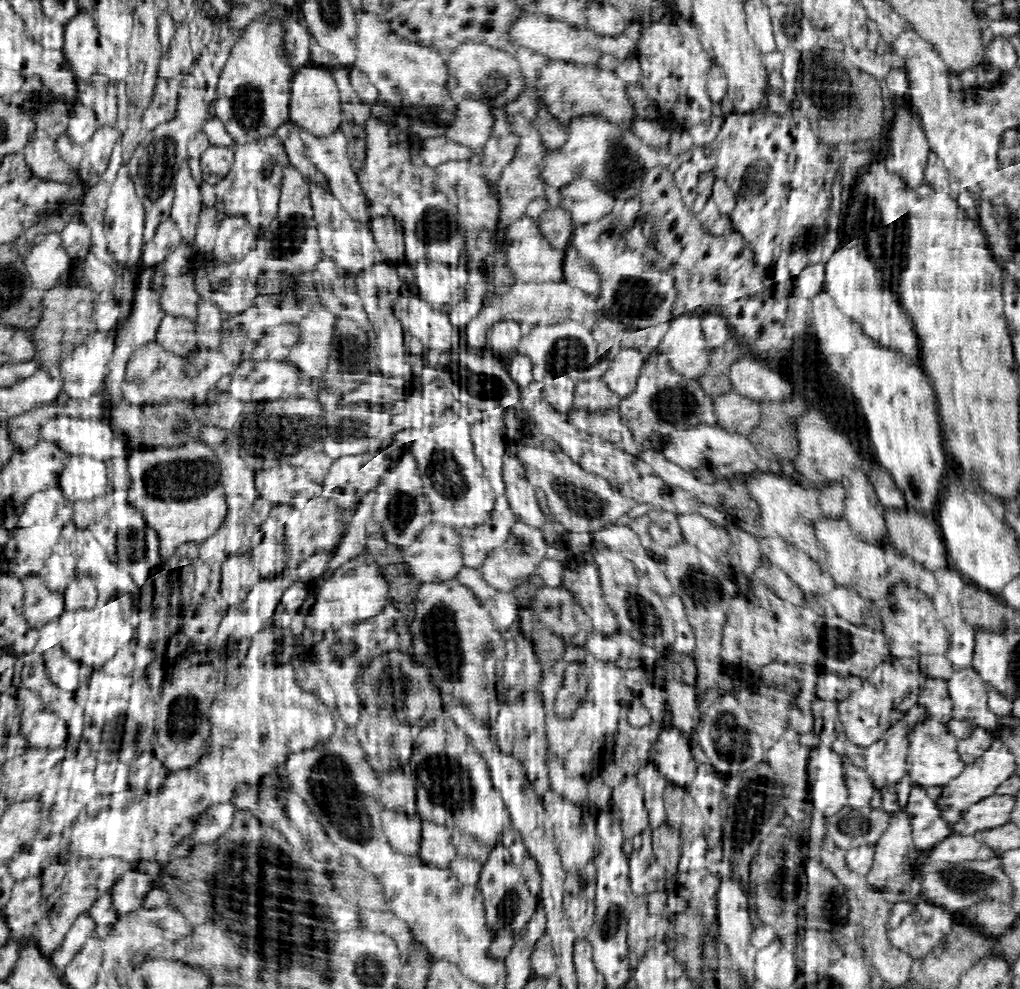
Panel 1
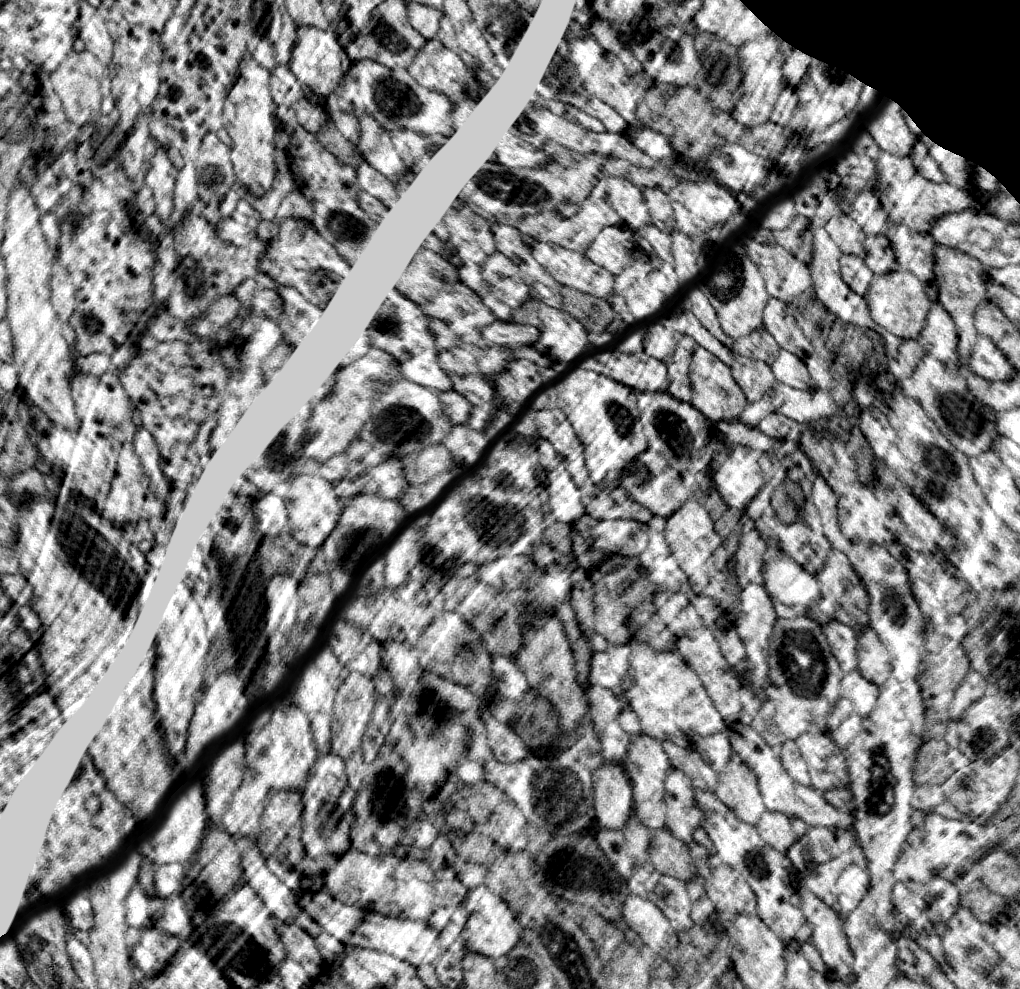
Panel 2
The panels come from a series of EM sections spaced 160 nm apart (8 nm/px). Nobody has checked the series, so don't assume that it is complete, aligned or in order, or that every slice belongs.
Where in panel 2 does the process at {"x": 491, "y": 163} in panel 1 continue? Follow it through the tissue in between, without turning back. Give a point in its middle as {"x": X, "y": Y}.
{"x": 240, "y": 230}

